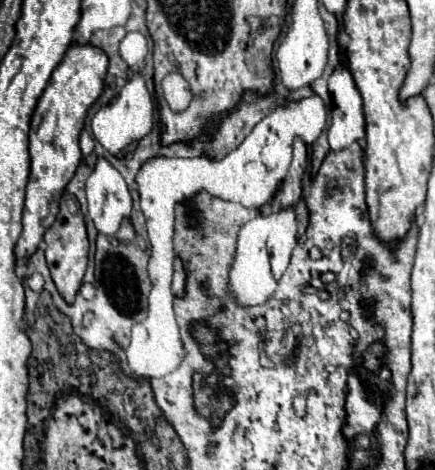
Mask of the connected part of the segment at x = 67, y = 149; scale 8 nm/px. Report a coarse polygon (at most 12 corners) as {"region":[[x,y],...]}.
{"region":[[72,43],[38,99],[16,243],[36,251],[74,177],[108,57]]}

